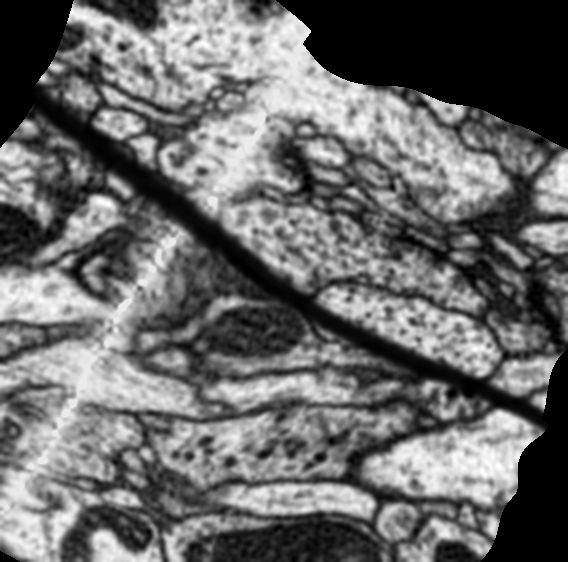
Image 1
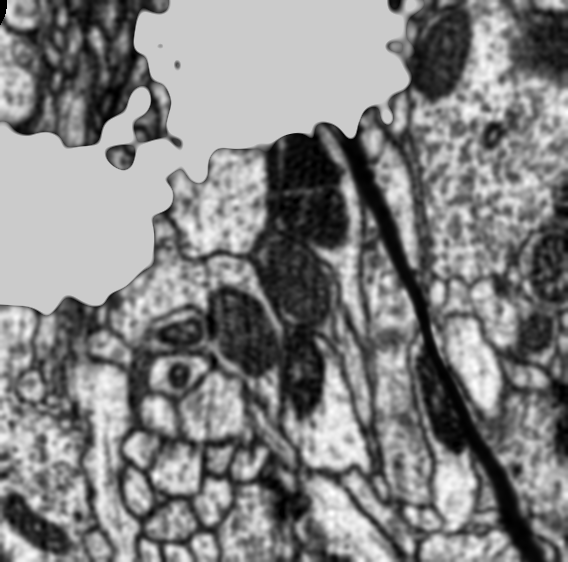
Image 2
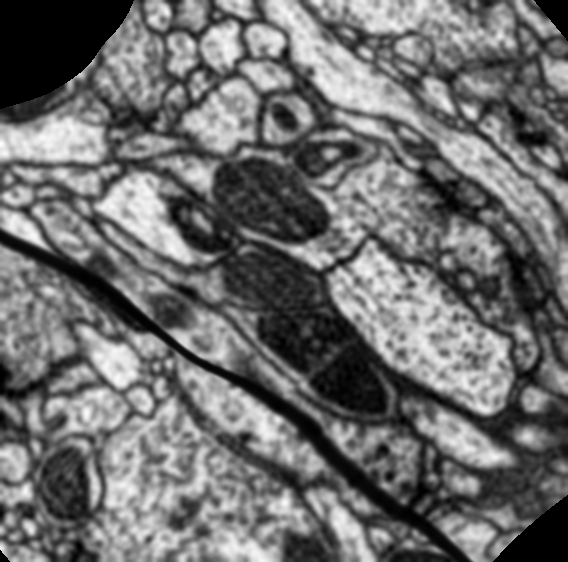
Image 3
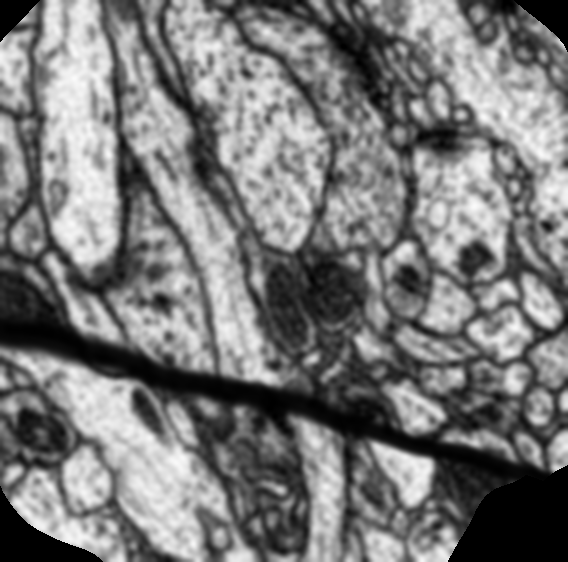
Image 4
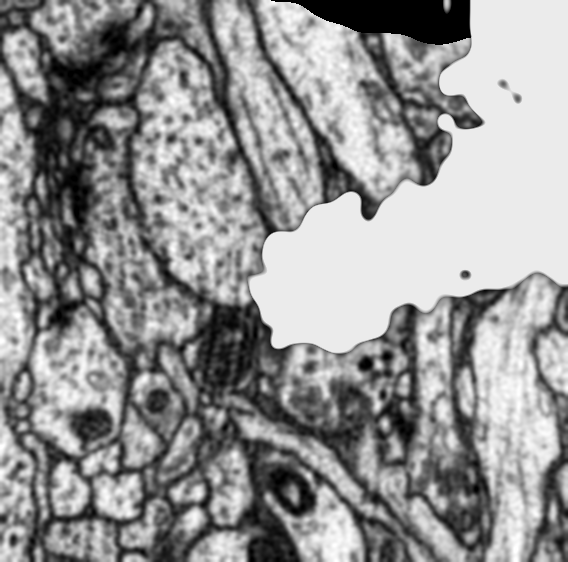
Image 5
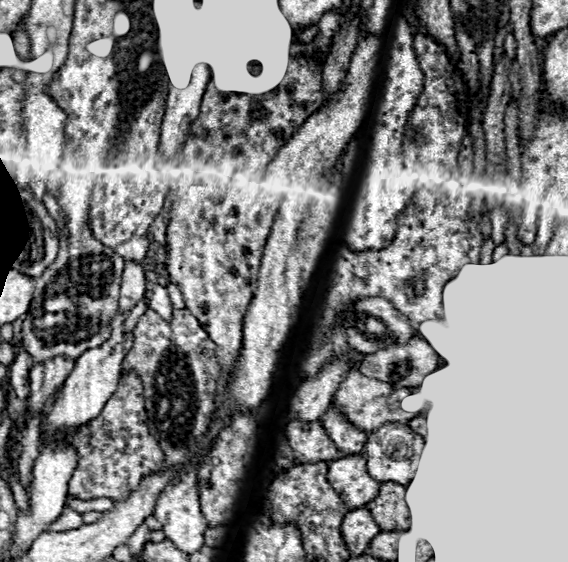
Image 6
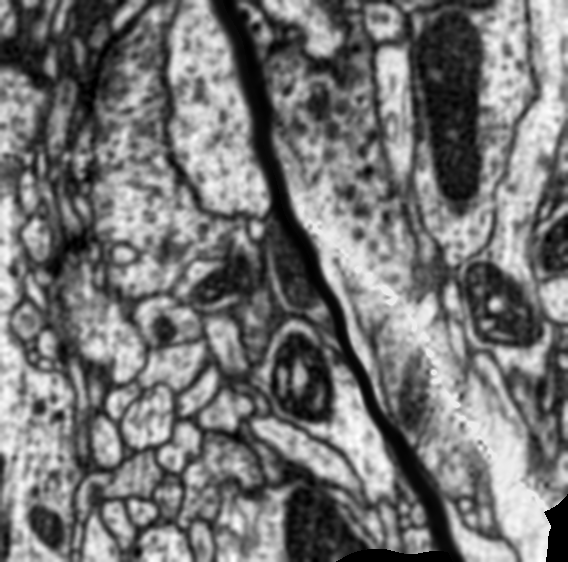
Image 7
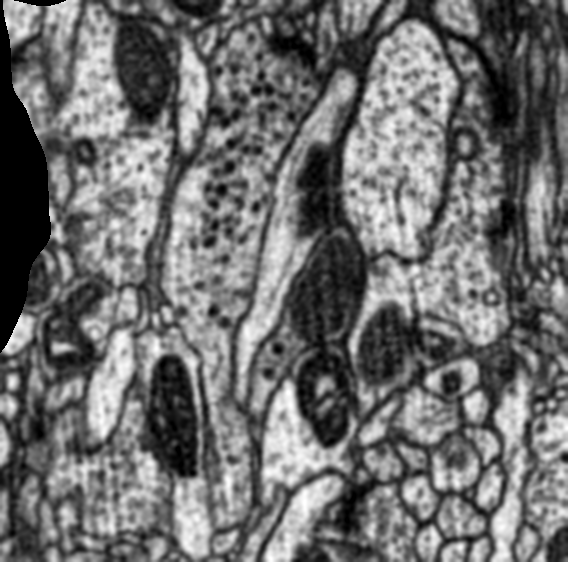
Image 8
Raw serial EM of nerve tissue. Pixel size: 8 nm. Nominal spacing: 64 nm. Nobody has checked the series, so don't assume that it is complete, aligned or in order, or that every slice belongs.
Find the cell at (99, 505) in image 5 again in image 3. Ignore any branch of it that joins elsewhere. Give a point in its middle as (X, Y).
(219, 46)

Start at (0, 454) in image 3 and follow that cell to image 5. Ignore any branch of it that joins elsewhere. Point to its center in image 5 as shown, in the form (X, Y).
(563, 368)

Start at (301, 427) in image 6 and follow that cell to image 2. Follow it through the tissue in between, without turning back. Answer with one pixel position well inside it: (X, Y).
(245, 466)

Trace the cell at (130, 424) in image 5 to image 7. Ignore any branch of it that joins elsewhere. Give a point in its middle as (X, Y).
(181, 365)

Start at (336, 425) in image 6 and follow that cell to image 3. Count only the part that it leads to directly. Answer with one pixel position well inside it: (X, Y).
(199, 81)

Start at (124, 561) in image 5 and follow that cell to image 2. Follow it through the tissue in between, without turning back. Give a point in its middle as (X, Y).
(206, 551)

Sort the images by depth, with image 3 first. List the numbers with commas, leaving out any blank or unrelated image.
3, 2, 8, 6, 7, 1, 4, 5

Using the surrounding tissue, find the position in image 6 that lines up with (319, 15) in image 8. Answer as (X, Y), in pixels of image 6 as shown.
(334, 16)

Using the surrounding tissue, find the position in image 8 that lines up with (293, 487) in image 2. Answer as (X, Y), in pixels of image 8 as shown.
(339, 492)

